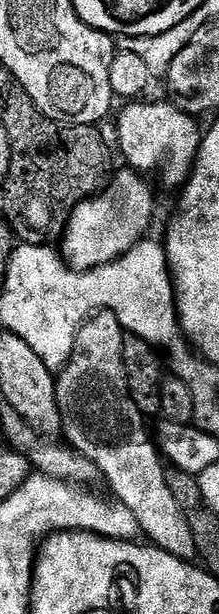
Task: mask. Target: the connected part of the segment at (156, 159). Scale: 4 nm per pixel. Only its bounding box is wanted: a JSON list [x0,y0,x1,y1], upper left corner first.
[117,103,203,187]

